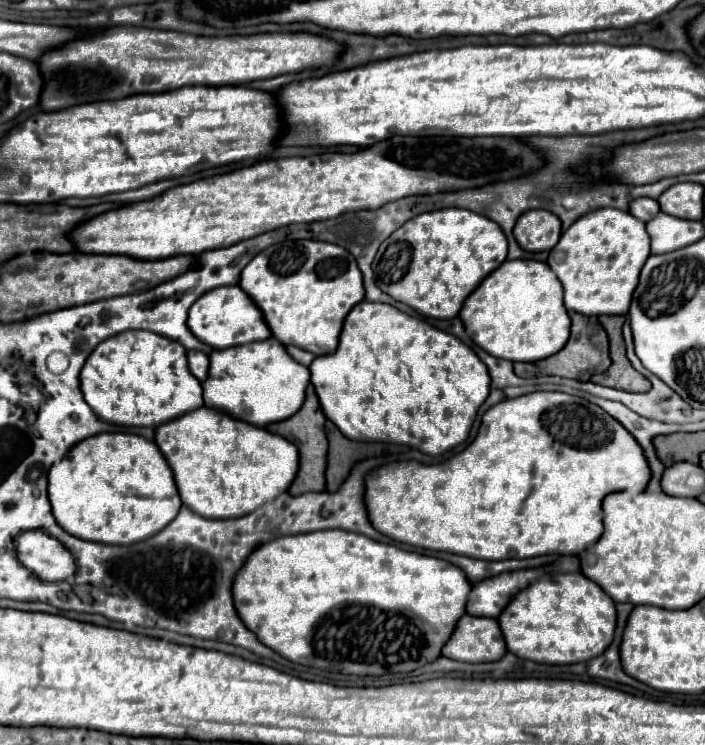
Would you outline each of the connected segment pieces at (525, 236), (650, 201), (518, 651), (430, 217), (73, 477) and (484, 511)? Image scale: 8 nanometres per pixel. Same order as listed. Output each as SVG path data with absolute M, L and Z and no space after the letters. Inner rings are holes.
M528 210L518 218L514 226L514 236L520 248L528 252L552 250L560 240L560 234L560 218L548 210Z
M636 198L630 204L630 214L636 216L638 220L642 220L642 222L652 220L658 212L660 212L660 206L654 198Z
M558 572L546 574L534 580L526 590L520 590L498 616L498 624L506 640L506 648L514 656L538 664L576 664L600 656L610 646L616 630L616 608L612 598L608 598L596 582L584 578L580 572Z
M444 208L434 212L418 214L390 234L382 244L374 260L374 278L382 292L390 294L394 300L400 300L414 308L416 312L430 318L456 318L464 300L476 290L476 286L506 260L508 244L500 226L486 216L480 216L462 208Z
M124 432L96 434L72 446L48 472L48 498L56 522L72 536L122 546L154 536L182 506L172 470L158 446Z
M534 392L512 400L502 400L496 406L492 406L482 416L476 438L462 452L454 454L452 458L440 464L420 464L416 460L400 460L374 468L372 472L368 472L368 478L364 478L364 504L368 510L368 518L372 520L372 526L378 532L384 532L388 538L416 548L426 548L434 552L452 552L478 560L506 560L516 556L532 558L548 554L578 555L592 542L596 542L602 534L602 498L610 492L620 492L620 490L644 492L646 484L648 484L648 462L644 462L644 454L640 454L640 446L636 446L636 440L632 438L632 434L628 434L628 430L624 430L624 426L620 426L620 422L616 422L612 416L608 416L604 410L600 410L596 404L584 398L570 396L564 392Z

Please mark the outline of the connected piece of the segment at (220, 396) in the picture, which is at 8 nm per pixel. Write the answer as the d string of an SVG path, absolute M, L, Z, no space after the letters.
M276 338L248 342L242 346L214 350L210 354L210 374L202 384L204 404L210 408L220 408L232 418L264 428L298 412L304 402L304 390L308 382L308 368L296 362L286 352L286 346Z

